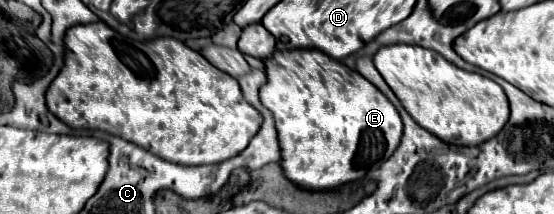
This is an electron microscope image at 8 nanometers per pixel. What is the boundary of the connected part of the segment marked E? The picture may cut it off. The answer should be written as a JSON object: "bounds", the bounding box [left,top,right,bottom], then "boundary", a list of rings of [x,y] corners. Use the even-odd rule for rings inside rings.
{"bounds":[260,50,402,190],"boundary":[[[288,50],[288,52],[274,52],[270,58],[264,60],[264,66],[266,66],[266,76],[268,76],[268,82],[260,88],[260,102],[272,112],[274,116],[274,124],[276,124],[276,130],[278,130],[278,144],[280,144],[280,166],[282,166],[282,172],[284,176],[294,182],[296,186],[300,188],[306,188],[306,190],[332,190],[332,188],[338,188],[342,184],[348,184],[348,182],[354,182],[354,180],[362,180],[370,170],[376,170],[382,162],[386,162],[392,152],[396,150],[396,146],[400,144],[400,138],[402,138],[402,122],[400,122],[400,116],[396,112],[396,108],[392,106],[392,102],[374,86],[370,84],[366,78],[362,78],[356,70],[350,70],[348,66],[344,66],[342,62],[338,60],[332,60],[330,56],[322,54],[320,50]]]}

